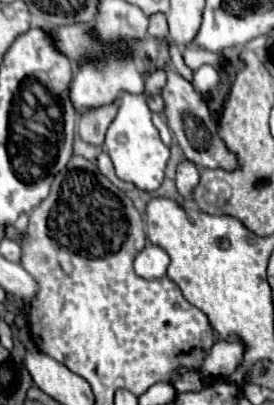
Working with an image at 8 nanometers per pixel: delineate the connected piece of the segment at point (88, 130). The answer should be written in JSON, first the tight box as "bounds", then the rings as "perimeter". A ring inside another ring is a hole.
{"bounds":[77,98,119,146],"perimeter":[[[119,98],[107,106],[99,106],[99,108],[91,108],[87,112],[83,112],[77,122],[79,136],[89,144],[103,146],[105,132],[107,132],[109,124],[113,122],[117,110],[119,110]]]}

